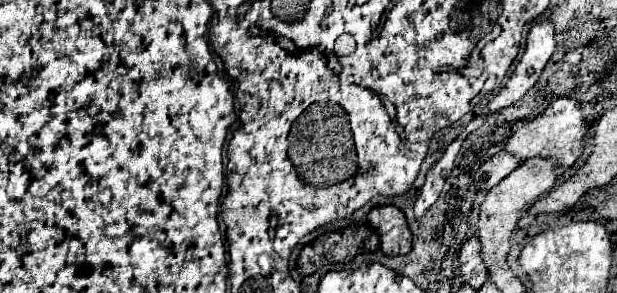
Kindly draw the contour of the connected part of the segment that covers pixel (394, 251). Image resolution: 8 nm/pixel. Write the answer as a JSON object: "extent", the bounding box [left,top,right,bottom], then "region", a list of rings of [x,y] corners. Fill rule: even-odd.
{"extent":[368,207,412,255],"region":[[[374,207],[368,215],[368,225],[380,237],[384,255],[406,255],[412,249],[412,231],[398,207]]]}

